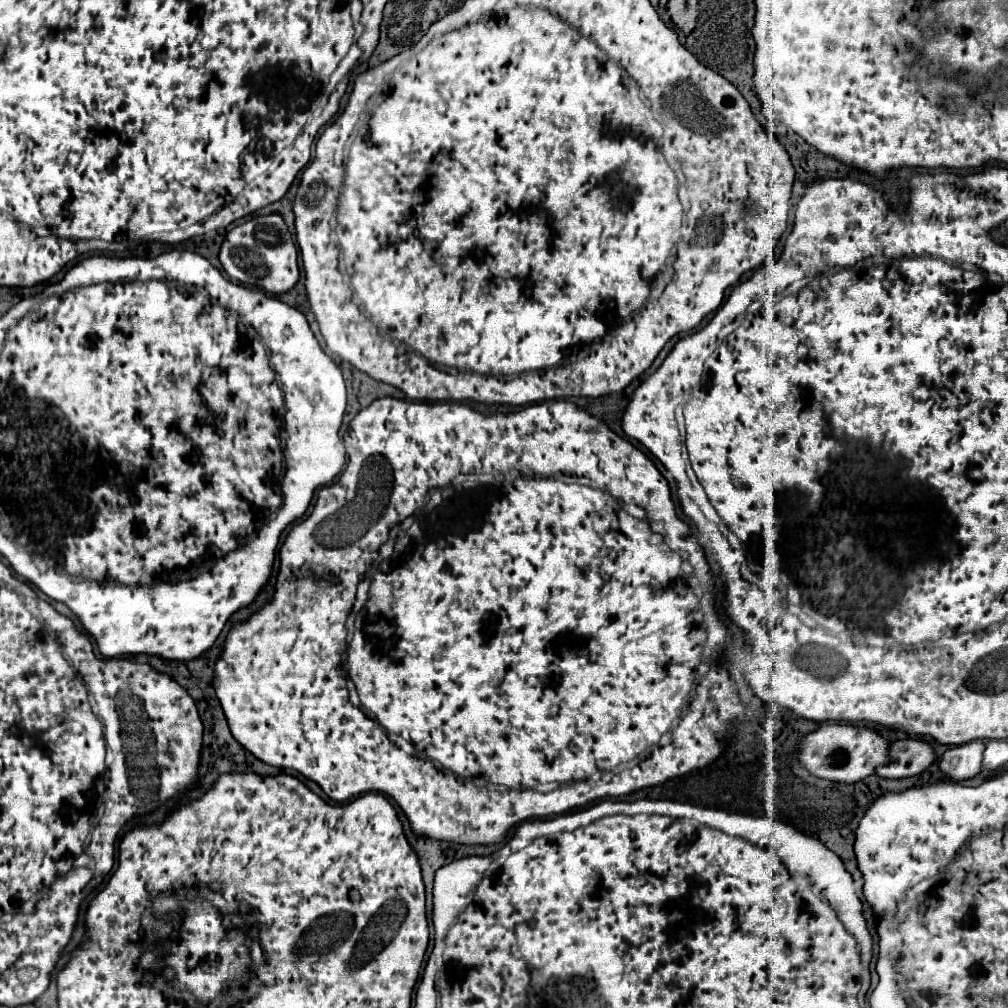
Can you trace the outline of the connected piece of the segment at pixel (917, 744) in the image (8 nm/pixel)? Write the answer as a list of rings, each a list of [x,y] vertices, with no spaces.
[[[898,740],[890,744],[888,756],[892,758],[888,764],[876,768],[880,778],[908,778],[926,770],[934,760],[934,750],[924,740]]]

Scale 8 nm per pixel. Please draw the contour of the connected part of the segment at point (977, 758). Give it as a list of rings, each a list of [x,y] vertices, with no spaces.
[[[968,742],[954,746],[938,758],[938,768],[954,782],[974,778],[980,772],[982,750],[984,742]]]

